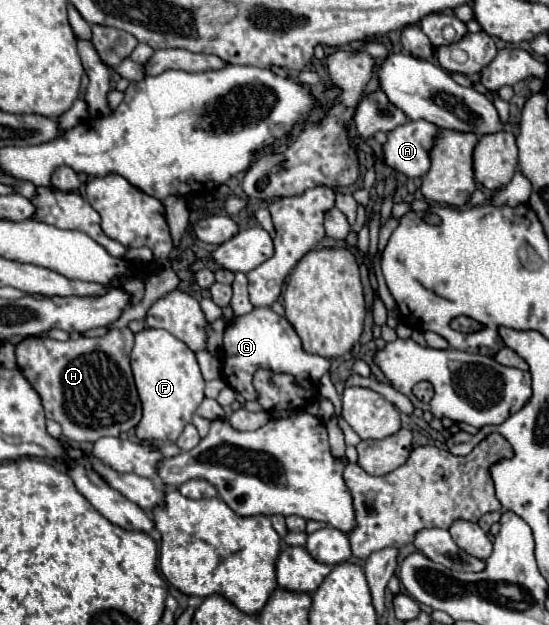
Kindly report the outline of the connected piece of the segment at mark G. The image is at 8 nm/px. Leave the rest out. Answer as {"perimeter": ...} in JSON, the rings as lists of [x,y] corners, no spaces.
{"perimeter":[[[254,308],[250,314],[234,318],[232,324],[224,332],[224,350],[226,350],[226,360],[222,368],[224,380],[230,388],[238,390],[246,400],[256,398],[256,392],[252,388],[252,376],[258,366],[270,368],[274,372],[292,374],[296,382],[304,388],[318,386],[320,378],[330,368],[328,358],[314,356],[302,350],[302,342],[298,334],[294,332],[292,324],[278,314],[272,314],[270,308]]]}

